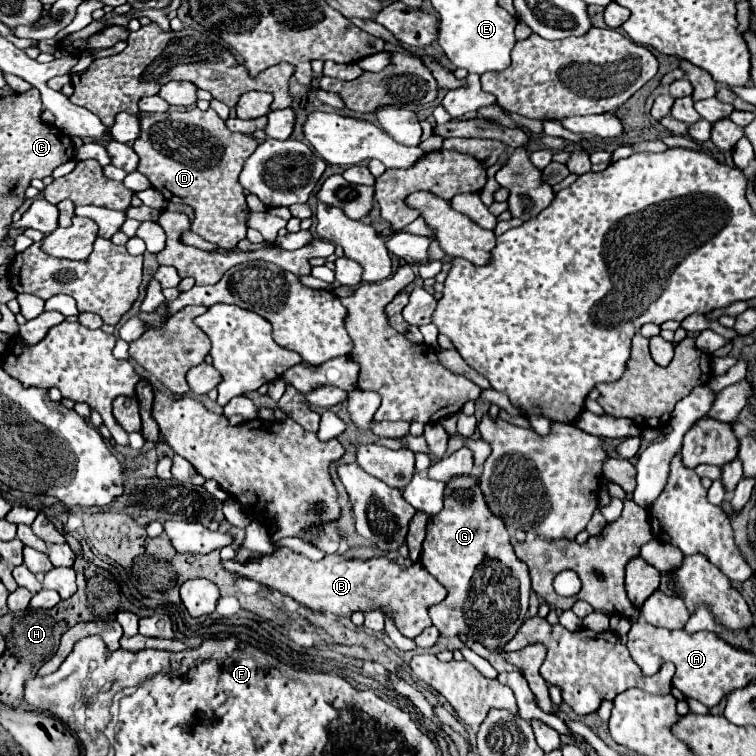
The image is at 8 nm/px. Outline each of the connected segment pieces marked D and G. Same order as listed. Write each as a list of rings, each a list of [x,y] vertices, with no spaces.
[[[168,110],[164,114],[140,112],[140,136],[134,152],[140,156],[140,172],[166,200],[190,204],[196,212],[192,232],[216,244],[220,250],[232,250],[246,236],[248,206],[242,196],[238,176],[244,162],[256,150],[252,136],[230,132],[214,110]]]
[[[454,476],[446,484],[444,508],[426,524],[420,564],[448,592],[444,602],[430,608],[440,636],[466,634],[488,650],[500,652],[524,624],[530,596],[528,568],[516,558],[504,522],[490,512],[478,476]]]

